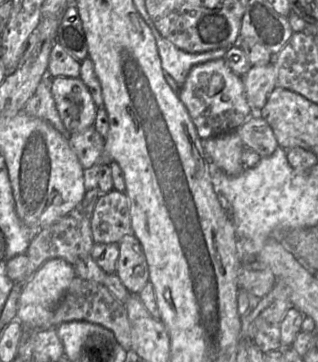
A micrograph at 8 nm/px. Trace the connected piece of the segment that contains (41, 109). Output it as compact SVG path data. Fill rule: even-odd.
M44 77L35 93L29 98L23 112L48 121L57 131L68 138L68 133L57 111L51 92L52 77Z

